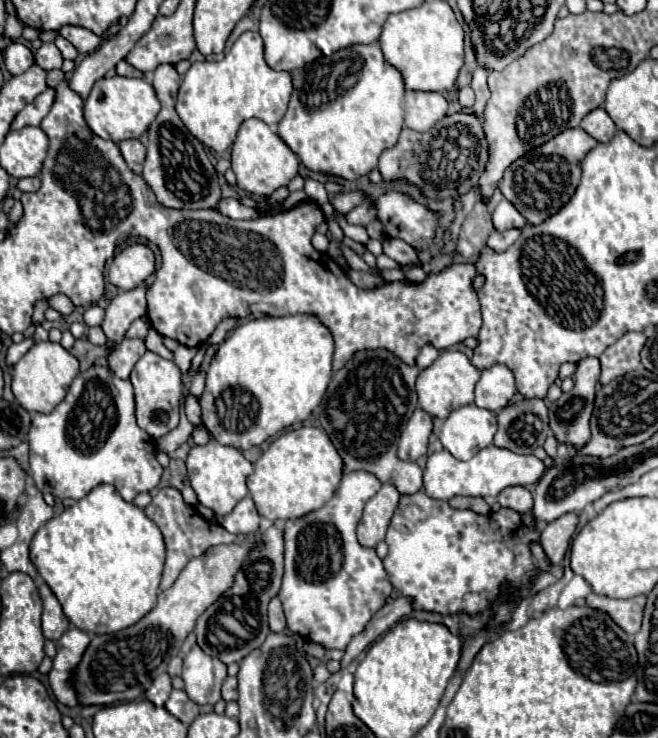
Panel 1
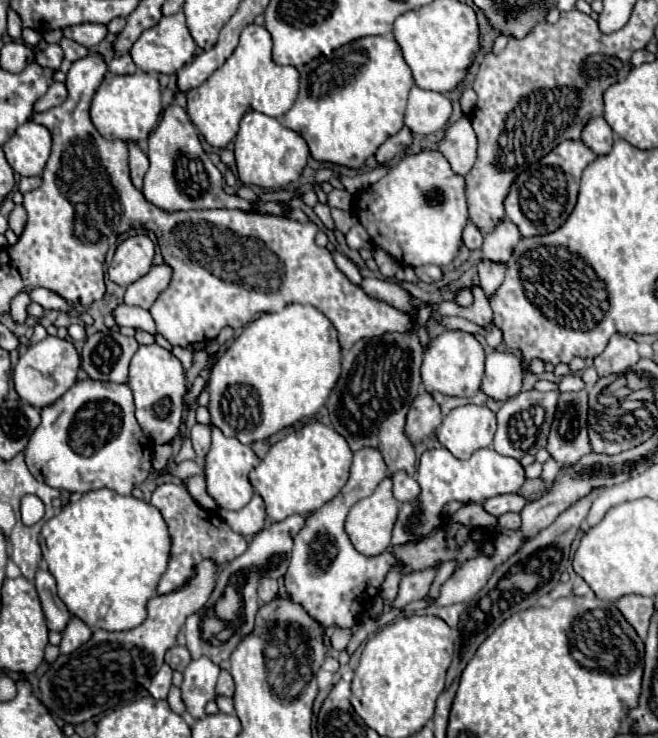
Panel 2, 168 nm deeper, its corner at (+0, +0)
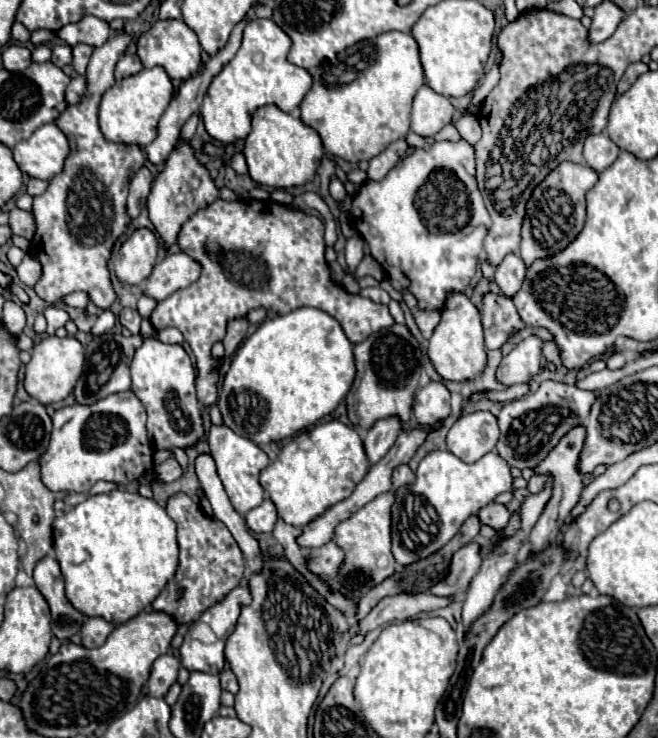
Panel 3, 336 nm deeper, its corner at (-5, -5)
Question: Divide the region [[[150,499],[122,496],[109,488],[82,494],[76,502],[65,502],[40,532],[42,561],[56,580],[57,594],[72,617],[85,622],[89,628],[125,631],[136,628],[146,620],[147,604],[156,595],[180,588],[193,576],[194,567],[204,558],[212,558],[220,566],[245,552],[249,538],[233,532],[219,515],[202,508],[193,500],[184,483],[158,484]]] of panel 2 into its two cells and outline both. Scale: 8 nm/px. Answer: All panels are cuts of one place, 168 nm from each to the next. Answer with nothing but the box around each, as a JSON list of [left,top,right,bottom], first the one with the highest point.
[[150,483,249,595],[40,488,170,631]]

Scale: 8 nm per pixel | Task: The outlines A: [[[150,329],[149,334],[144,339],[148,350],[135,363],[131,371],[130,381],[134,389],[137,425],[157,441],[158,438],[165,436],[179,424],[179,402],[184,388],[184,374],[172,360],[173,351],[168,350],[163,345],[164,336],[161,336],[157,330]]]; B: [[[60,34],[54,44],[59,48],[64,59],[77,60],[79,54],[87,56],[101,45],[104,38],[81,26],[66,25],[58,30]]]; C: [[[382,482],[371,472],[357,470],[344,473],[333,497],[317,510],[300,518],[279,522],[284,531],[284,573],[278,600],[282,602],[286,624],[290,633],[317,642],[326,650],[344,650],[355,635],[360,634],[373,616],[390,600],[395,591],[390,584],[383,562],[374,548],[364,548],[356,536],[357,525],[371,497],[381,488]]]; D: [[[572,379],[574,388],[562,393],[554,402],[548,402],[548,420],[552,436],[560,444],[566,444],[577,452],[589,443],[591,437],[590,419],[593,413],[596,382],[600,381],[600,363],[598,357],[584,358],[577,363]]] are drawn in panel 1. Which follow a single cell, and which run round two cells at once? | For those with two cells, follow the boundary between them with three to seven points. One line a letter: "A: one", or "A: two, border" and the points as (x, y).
A: two, border (148, 350), (160, 355), (171, 359)
B: two, border (59, 35), (62, 35), (79, 53)
C: one
D: one

